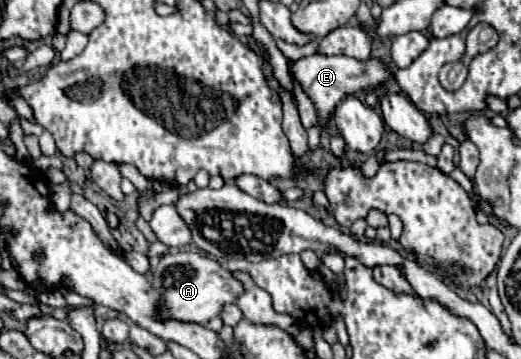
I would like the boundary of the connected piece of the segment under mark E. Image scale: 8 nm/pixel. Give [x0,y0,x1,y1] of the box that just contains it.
[289,53,389,132]

